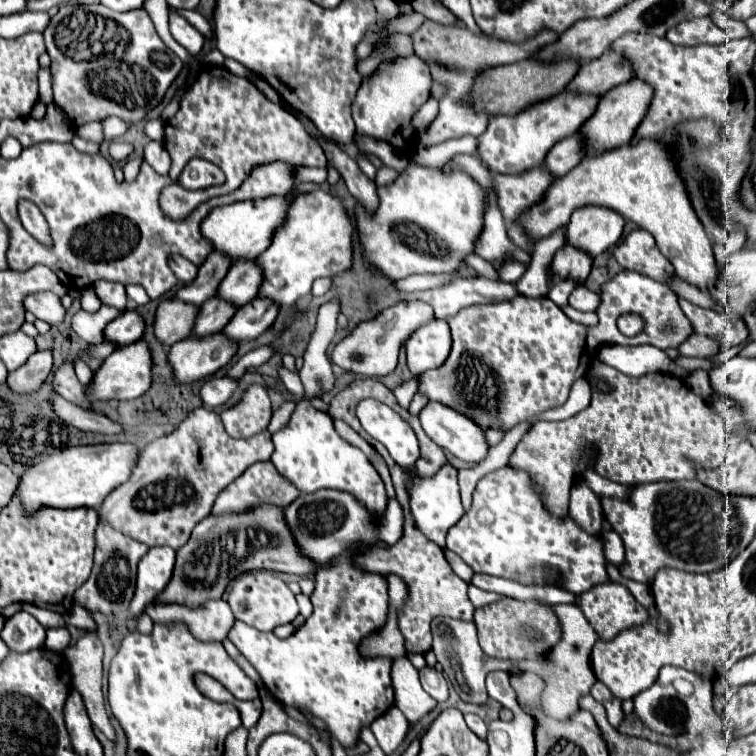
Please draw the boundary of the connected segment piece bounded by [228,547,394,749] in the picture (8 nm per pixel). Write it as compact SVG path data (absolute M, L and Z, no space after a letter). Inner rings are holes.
M366 547L344 551L330 565L314 571L316 587L310 595L314 613L292 637L278 639L272 633L252 629L244 621L234 621L228 633L228 639L260 673L266 689L282 705L324 721L344 749L354 747L360 741L362 727L368 727L394 705L388 659L364 659L358 653L360 637L380 629L388 611L388 579L354 565L354 557L364 551Z

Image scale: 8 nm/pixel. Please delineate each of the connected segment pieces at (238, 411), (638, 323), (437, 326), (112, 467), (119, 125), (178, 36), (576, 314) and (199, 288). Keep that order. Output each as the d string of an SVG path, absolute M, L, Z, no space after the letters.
M250 385L242 401L236 407L226 409L220 417L230 437L236 437L236 439L252 437L264 431L272 419L272 407L270 407L266 387Z
M626 313L626 315L620 315L618 317L618 329L632 337L632 335L638 335L642 329L644 329L644 319L638 315L638 313Z
M442 319L416 329L416 333L412 333L412 337L406 341L408 369L412 375L440 367L450 353L450 345L450 329Z
M102 443L102 445L84 445L70 447L66 451L46 457L42 463L30 467L18 485L18 493L24 501L28 513L34 513L40 505L52 505L60 509L74 507L92 507L98 509L102 501L130 479L134 467L140 459L140 447L134 443Z
M108 117L108 119L100 121L100 123L102 123L102 129L104 129L104 139L108 139L108 141L118 139L128 129L128 125L124 121L120 121L118 117Z
M170 15L170 33L172 37L190 53L196 55L202 45L204 45L204 37L200 31L196 31L184 17L180 15Z
M568 305L568 309L564 311L572 321L580 323L580 325L586 325L586 327L594 327L598 323L598 315L596 313L582 313L582 311L576 311L574 307Z
M210 253L208 259L198 267L196 279L180 287L174 297L184 303L200 307L206 299L212 297L212 293L216 293L216 285L226 271L228 271L228 261L224 261L224 257L216 257L216 253Z

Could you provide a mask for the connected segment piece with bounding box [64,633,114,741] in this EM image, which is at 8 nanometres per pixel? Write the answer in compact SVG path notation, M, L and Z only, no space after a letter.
M94 633L84 635L76 645L64 651L70 667L70 677L74 689L84 697L90 721L114 741L114 729L108 721L102 701L102 643Z

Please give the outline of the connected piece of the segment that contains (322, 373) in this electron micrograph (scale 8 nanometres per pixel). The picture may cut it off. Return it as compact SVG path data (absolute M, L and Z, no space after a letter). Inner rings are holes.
M334 297L320 307L316 331L308 343L304 353L304 365L300 369L300 379L306 387L308 397L318 397L320 393L328 393L334 385L334 375L330 369L330 361L326 357L326 347L332 341L338 325L336 315L340 311L340 299Z

